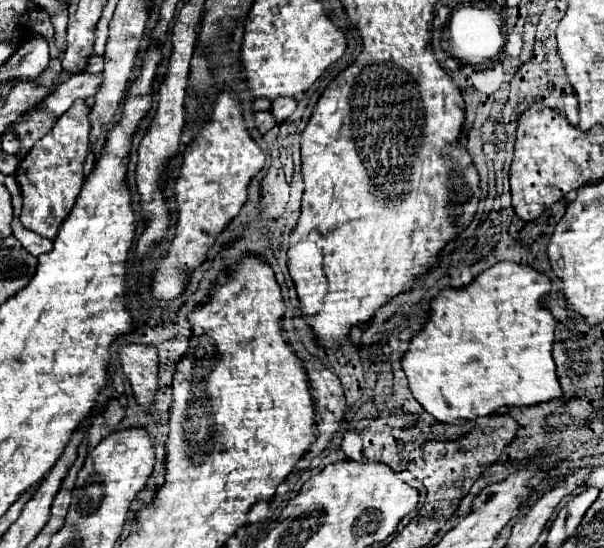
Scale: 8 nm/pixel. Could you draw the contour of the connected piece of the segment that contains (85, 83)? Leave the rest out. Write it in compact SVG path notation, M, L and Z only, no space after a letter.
M72 74L66 82L58 84L58 88L54 92L50 92L46 96L46 100L42 100L36 110L46 110L46 112L54 112L56 116L64 114L76 100L86 100L90 96L96 94L98 86L102 82L102 74L90 76L90 74Z

